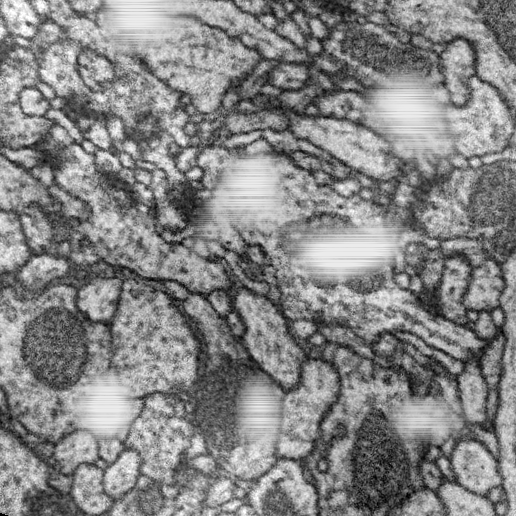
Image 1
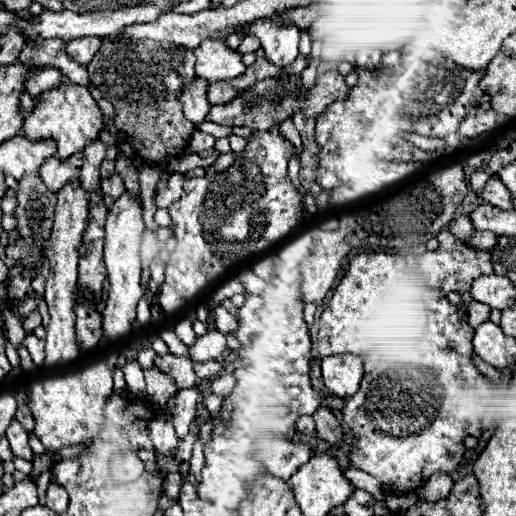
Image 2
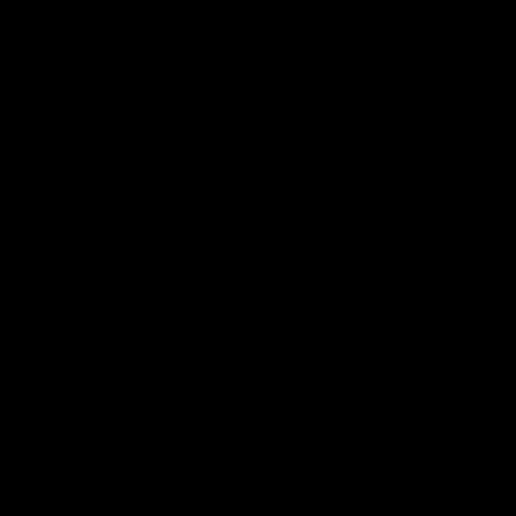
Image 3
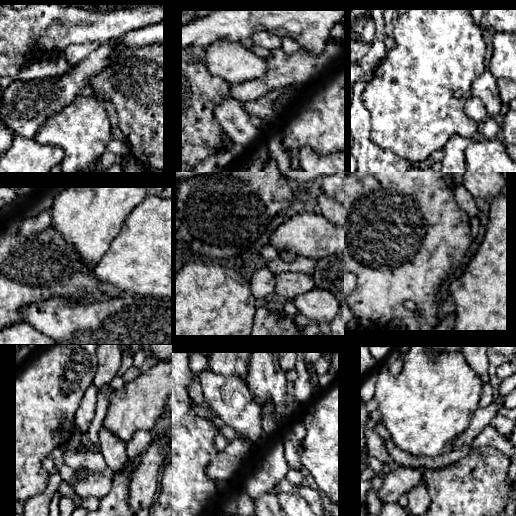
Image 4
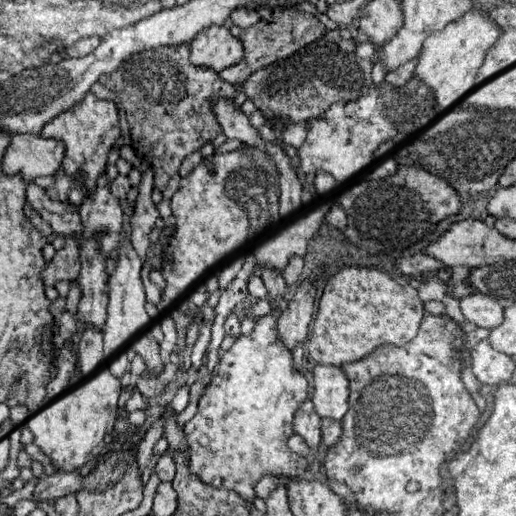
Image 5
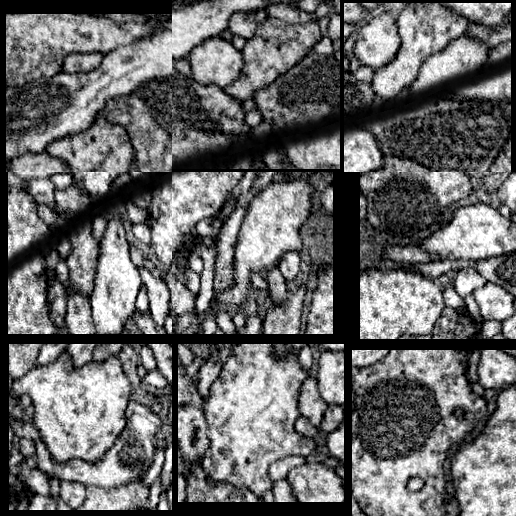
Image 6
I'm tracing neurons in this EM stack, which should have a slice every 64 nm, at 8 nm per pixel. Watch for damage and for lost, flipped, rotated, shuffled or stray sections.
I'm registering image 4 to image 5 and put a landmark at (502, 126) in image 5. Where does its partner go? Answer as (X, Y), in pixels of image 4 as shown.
(156, 315)

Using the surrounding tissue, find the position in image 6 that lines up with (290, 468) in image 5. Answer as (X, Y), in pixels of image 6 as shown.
(295, 451)

